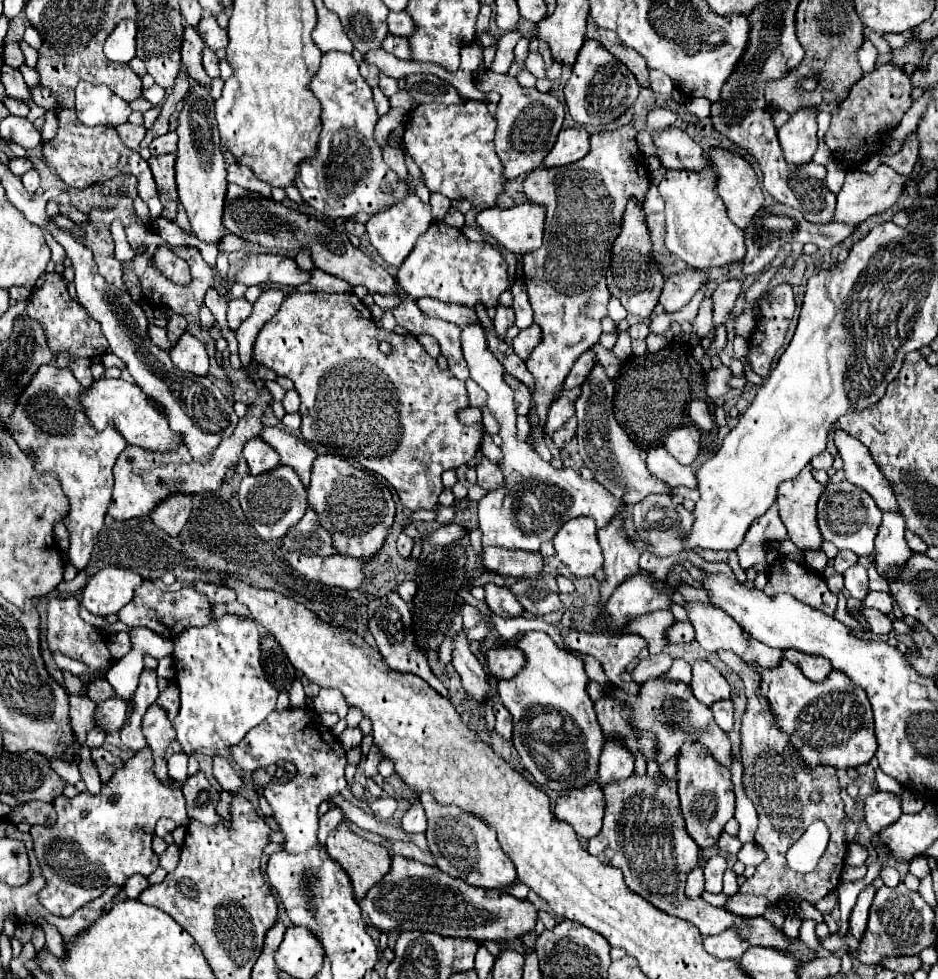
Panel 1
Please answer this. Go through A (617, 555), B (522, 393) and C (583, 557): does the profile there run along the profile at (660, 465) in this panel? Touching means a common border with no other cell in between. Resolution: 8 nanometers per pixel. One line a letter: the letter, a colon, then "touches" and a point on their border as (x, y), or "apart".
A: apart
B: apart
C: apart

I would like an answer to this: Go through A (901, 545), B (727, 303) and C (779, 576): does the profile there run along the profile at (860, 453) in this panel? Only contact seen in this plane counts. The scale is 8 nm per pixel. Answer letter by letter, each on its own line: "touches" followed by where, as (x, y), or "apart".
A: touches (890, 511)
B: apart
C: apart

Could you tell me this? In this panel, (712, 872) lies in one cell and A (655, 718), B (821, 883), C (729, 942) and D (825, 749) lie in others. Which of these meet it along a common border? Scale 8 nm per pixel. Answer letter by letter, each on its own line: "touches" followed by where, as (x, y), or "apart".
A: apart
B: apart
C: apart
D: apart

